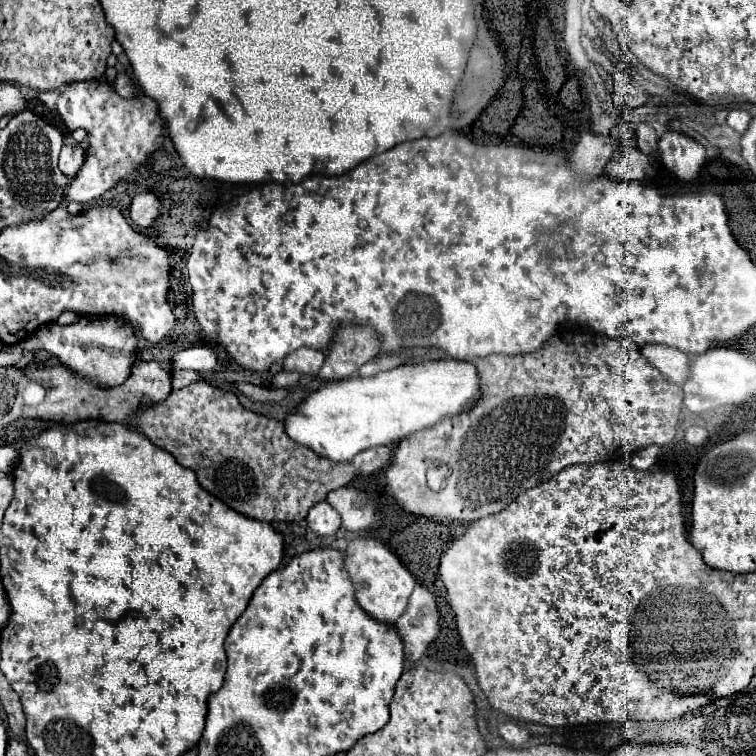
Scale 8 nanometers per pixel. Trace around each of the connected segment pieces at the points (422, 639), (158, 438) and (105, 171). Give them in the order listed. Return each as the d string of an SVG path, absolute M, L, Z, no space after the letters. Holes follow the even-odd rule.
M416 584L404 615L396 621L396 629L402 633L400 637L406 645L408 661L418 661L428 645L438 638L439 622L440 613L434 595L427 587Z
M206 381L172 391L164 403L134 415L130 423L146 433L152 443L172 453L182 467L194 469L198 483L208 493L234 511L264 523L272 523L278 515L284 521L302 521L314 503L334 491L330 483L340 489L356 477L350 463L332 463L318 457L308 447L294 443L282 423L244 409L234 393L212 387ZM312 477L324 489L306 489L306 479L312 481Z
M78 81L70 83L56 105L62 115L66 127L70 131L84 127L90 137L88 157L80 173L70 181L68 193L62 197L62 207L68 207L70 201L92 201L112 189L120 179L130 175L140 163L148 159L152 151L156 151L164 137L162 127L164 121L156 111L156 103L148 97L122 99L112 85L100 81Z

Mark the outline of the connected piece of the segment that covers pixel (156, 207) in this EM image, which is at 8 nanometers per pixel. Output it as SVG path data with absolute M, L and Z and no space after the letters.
M144 191L132 197L130 205L130 219L136 225L136 229L144 231L154 223L154 219L160 213L160 197L152 191Z

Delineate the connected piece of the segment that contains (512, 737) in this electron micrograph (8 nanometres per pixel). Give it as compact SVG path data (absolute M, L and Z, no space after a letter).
M514 723L504 724L499 728L500 736L509 744L519 747L525 744L527 739L532 738L530 733L527 733L526 729L520 728Z

